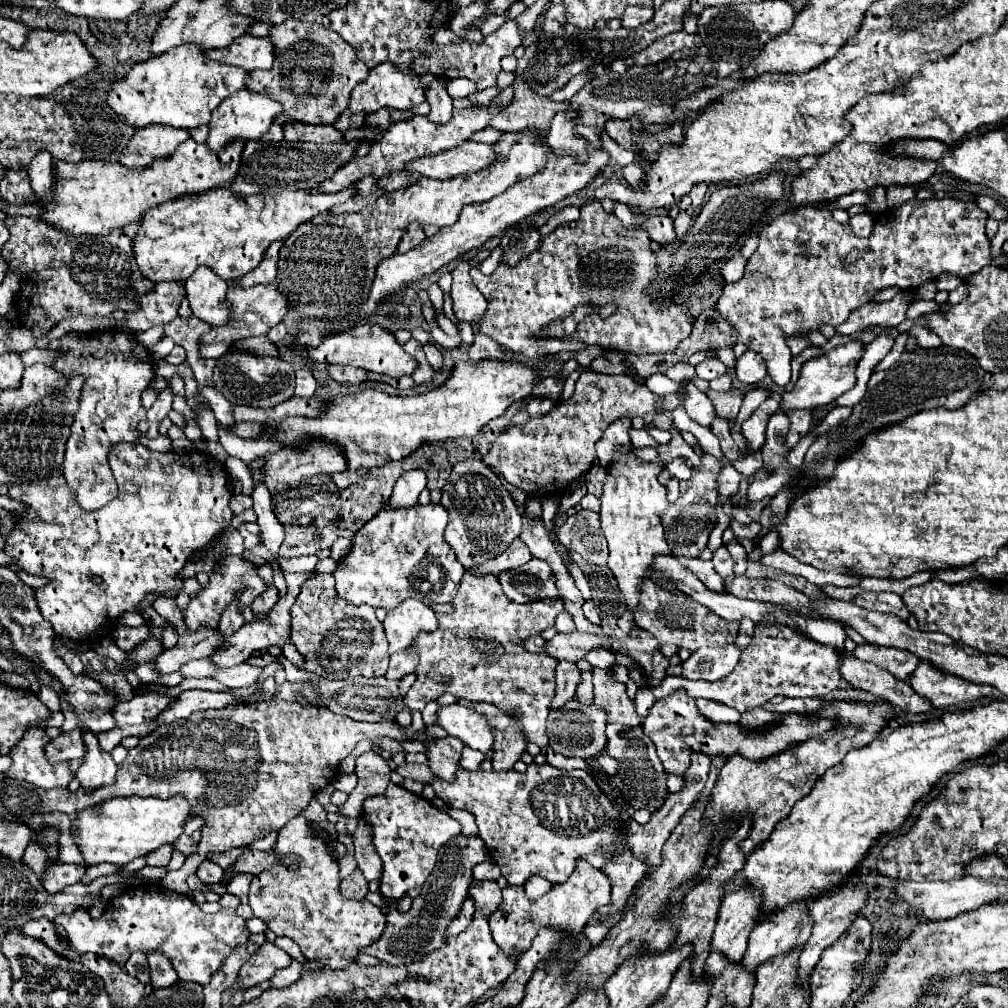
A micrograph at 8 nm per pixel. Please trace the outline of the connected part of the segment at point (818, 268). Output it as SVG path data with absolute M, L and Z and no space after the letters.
M912 199L898 209L888 209L878 215L874 235L860 239L852 233L850 225L836 223L830 209L806 207L790 213L782 213L760 231L760 243L754 255L748 259L744 277L736 283L726 283L722 289L716 311L724 315L738 331L738 341L748 349L760 353L768 365L768 375L780 387L791 380L791 351L786 339L792 335L820 331L822 325L838 327L848 319L848 313L864 303L870 303L874 295L888 287L914 289L922 283L934 281L940 273L952 273L968 277L990 263L990 241L984 233L988 213L974 201L962 199Z

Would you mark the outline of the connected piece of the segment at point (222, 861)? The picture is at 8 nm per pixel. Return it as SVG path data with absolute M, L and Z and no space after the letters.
M242 847L242 849L232 849L232 851L210 852L206 855L206 859L210 859L212 863L216 863L216 865L220 865L220 867L224 869L224 867L230 867L232 861L234 861L240 853L244 853L244 851L246 851L246 847Z

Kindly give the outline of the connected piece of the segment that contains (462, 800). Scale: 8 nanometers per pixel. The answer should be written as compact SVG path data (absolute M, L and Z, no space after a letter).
M536 763L528 765L526 773L518 773L514 769L476 771L476 773L460 769L454 783L436 777L432 787L448 807L466 809L476 817L480 837L486 843L490 857L496 861L496 865L500 867L502 875L510 885L522 885L534 875L540 875L550 883L564 883L572 875L580 859L600 869L612 857L614 839L616 839L614 815L612 809L606 809L606 813L602 809L604 805L612 807L610 805L612 801L596 787L594 779L586 769L566 771L566 769L556 769L552 765L536 765Z

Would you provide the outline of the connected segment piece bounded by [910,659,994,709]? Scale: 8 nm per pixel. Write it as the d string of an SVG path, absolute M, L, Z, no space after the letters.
M928 659L920 661L920 667L910 675L912 689L926 697L936 709L944 709L958 703L972 703L994 693L988 685L968 683L968 679L960 679L958 675L948 675L938 667L932 667Z

